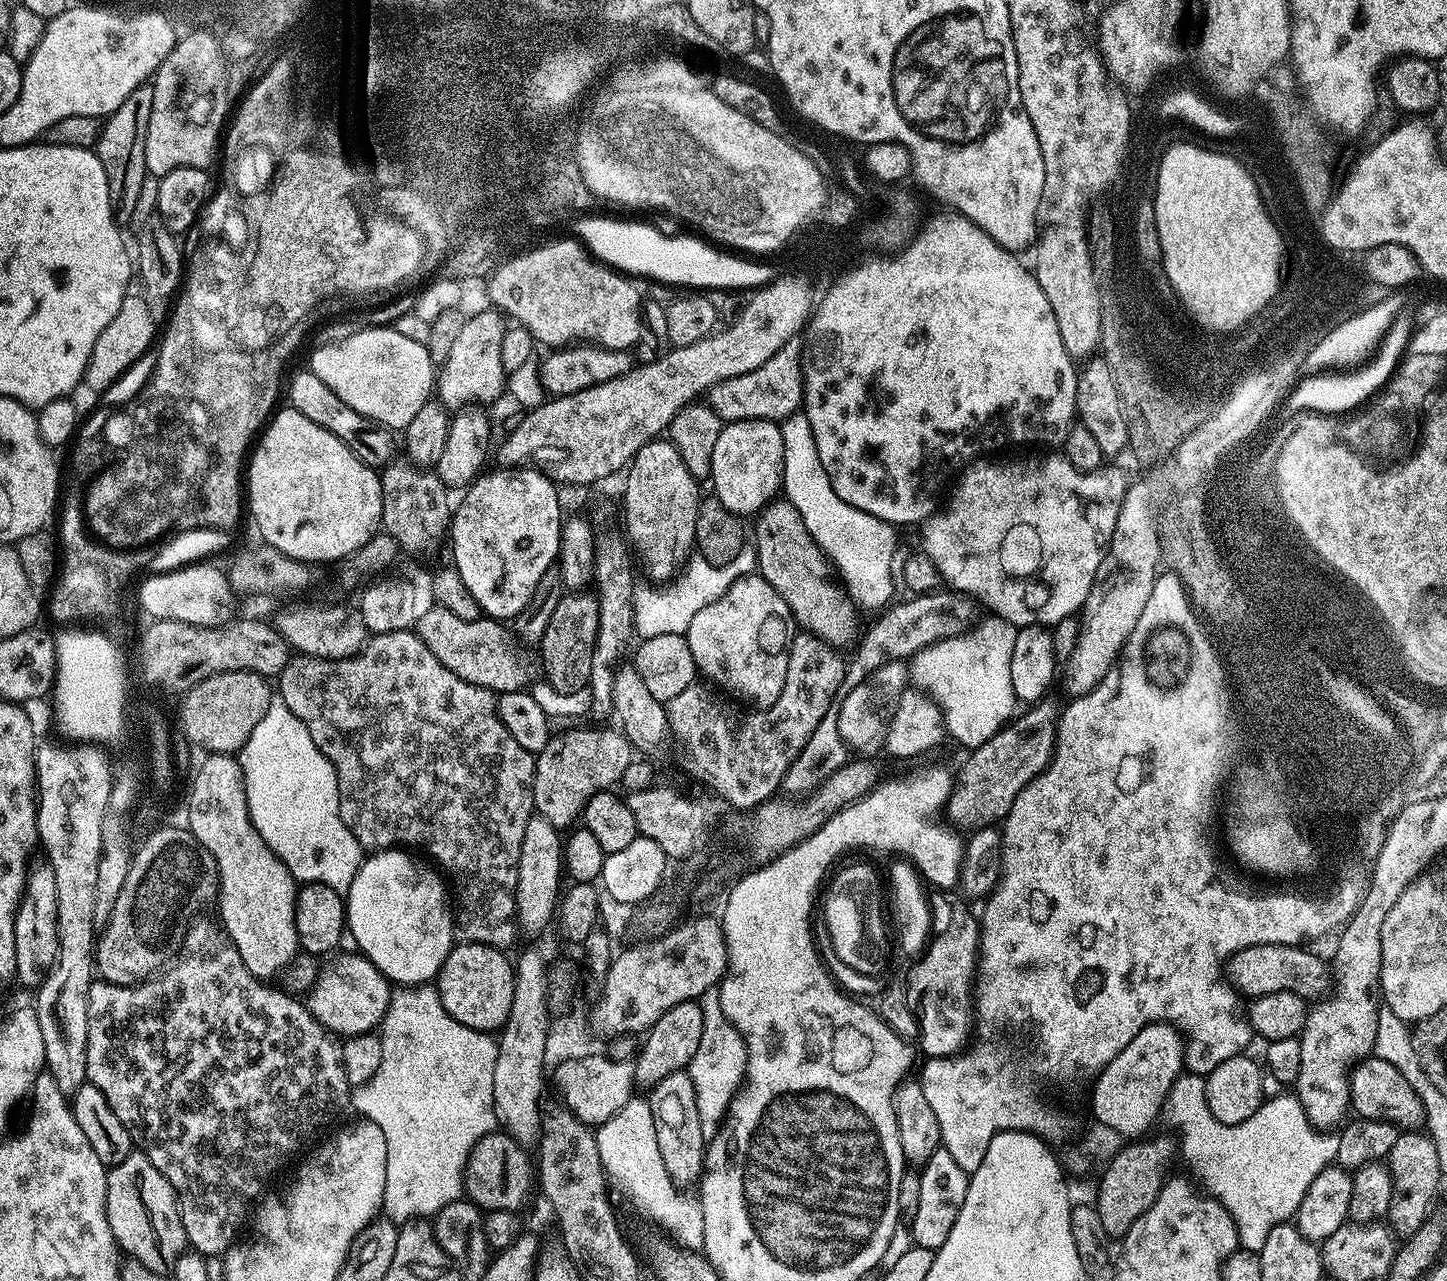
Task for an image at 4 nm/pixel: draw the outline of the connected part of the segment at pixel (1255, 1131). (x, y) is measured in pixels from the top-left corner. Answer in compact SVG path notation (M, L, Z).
M1181 1074L1173 1084L1166 1103L1166 1117L1172 1124L1180 1127L1178 1148L1182 1160L1192 1167L1191 1175L1207 1195L1213 1196L1234 1218L1236 1239L1239 1247L1247 1252L1260 1252L1266 1246L1266 1234L1278 1224L1291 1221L1296 1215L1310 1182L1336 1160L1338 1154L1338 1135L1317 1128L1306 1118L1306 1110L1295 1094L1265 1099L1260 1109L1252 1117L1237 1125L1223 1125L1210 1114L1204 1097L1203 1076Z

